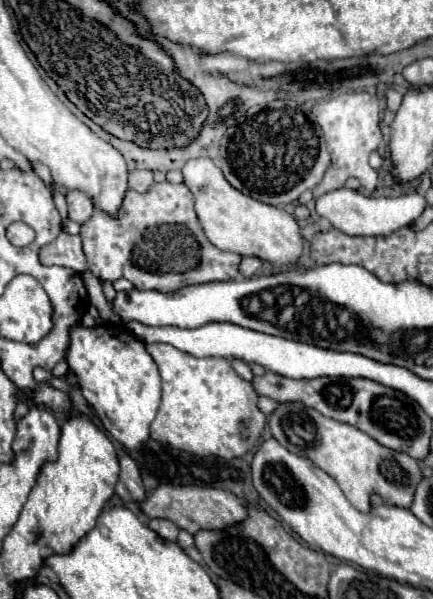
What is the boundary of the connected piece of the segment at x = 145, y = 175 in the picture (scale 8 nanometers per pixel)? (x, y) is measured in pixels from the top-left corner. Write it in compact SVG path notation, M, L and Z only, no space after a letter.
M140 170L140 172L130 172L128 176L128 186L136 192L146 192L154 184L152 172L150 170Z

